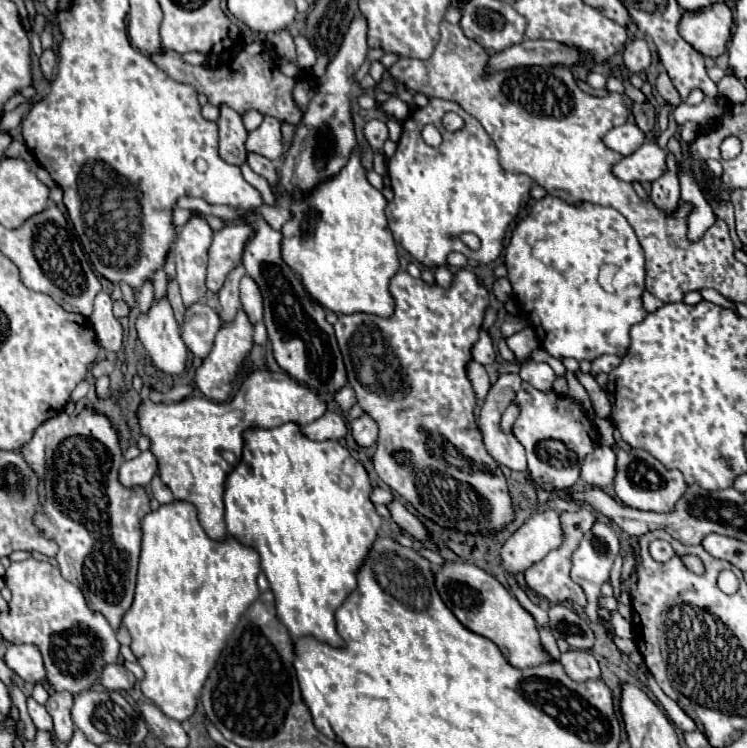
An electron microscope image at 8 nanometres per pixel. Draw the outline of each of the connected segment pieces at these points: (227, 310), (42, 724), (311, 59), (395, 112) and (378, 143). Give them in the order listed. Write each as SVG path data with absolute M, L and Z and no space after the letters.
M235 267L225 281L225 287L219 291L219 317L223 323L231 323L239 311L239 281L245 275L243 267Z
M27 697L27 709L29 709L29 715L35 723L37 729L43 729L43 731L53 731L53 721L49 719L49 713L43 705L39 705L33 697Z
M303 35L295 37L295 47L297 47L297 63L303 71L309 71L315 65L315 51L311 49L311 45L307 43L307 39Z
M391 97L389 101L383 101L381 111L389 117L395 117L397 121L403 121L407 117L407 105L399 97Z
M373 119L373 121L367 121L367 123L365 123L365 129L363 129L363 131L365 131L365 139L367 139L369 147L373 149L373 153L375 153L375 151L381 151L385 139L389 137L389 135L387 135L387 125L385 125L383 121Z

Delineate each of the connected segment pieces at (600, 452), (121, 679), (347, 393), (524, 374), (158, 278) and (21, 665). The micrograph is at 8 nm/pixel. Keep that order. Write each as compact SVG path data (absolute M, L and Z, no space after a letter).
M599 445L585 459L581 467L581 479L591 487L609 487L613 485L615 475L615 451L611 447Z
M115 663L101 669L99 683L109 691L119 691L119 689L131 689L135 683L135 677L123 665Z
M343 387L341 391L337 391L337 395L335 395L335 401L339 403L339 407L343 409L343 411L349 411L353 405L355 405L355 391L351 389L351 387Z
M527 363L521 367L519 377L537 391L549 391L557 376L547 363Z
M157 271L155 275L155 301L163 299L167 293L167 279L165 279L165 273L163 271Z
M9 645L5 653L5 663L25 681L43 681L45 665L41 651L35 645Z

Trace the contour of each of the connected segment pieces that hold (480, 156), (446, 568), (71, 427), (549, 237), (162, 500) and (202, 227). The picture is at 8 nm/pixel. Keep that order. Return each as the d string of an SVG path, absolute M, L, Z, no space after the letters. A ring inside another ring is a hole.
M431 99L427 107L417 109L409 115L409 119L403 121L403 133L397 143L395 157L387 157L387 171L393 187L393 201L387 205L387 221L389 229L395 237L395 241L421 265L435 269L441 265L447 265L447 255L453 251L459 251L479 263L491 263L495 261L503 251L503 241L507 235L509 225L516 219L520 209L530 200L530 191L534 181L523 173L511 175L505 173L499 165L499 159L495 159L495 145L487 131L481 127L481 123L465 113L457 103L443 101L443 99ZM447 111L455 111L465 119L465 127L461 131L449 133L441 125L441 115ZM423 125L435 125L439 133L443 135L443 143L439 147L429 147L421 139ZM461 233L475 233L481 239L481 247L477 251L471 251L461 239Z
M445 561L435 571L435 587L443 599L443 603L451 609L451 613L473 633L491 639L499 651L509 659L513 667L529 667L537 663L551 661L549 653L539 643L539 631L531 613L527 613L519 601L489 573L471 563Z
M83 409L73 417L65 417L65 413L61 413L61 417L63 419L55 417L45 421L35 431L33 439L21 447L23 459L39 479L39 503L33 515L33 523L43 533L43 537L59 545L59 553L55 555L55 559L59 563L61 575L83 591L89 609L101 613L109 621L109 625L117 629L121 625L121 615L125 615L125 611L133 603L137 561L141 551L141 519L151 511L149 495L145 487L127 489L119 483L123 451L119 433L105 413Z
M547 195L535 201L529 215L517 223L506 247L505 265L521 315L537 331L539 343L549 355L559 359L575 357L579 361L593 361L601 355L623 357L629 351L629 329L647 315L641 301L645 289L645 257L633 227L619 211L589 203L575 207L559 197ZM605 263L619 267L615 293L607 293L599 285L599 269Z
M159 475L153 477L151 481L151 491L153 491L153 497L159 501L159 505L167 505L167 503L173 503L173 493L169 491L169 487L165 487L165 483L161 483Z
M193 217L187 225L181 227L173 253L177 265L177 283L185 307L191 307L203 295L205 289L205 271L207 271L207 249L211 245L213 231L201 217Z

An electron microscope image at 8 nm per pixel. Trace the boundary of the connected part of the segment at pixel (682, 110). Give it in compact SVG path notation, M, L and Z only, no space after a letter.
M705 97L699 105L691 107L687 103L681 103L675 111L673 111L673 117L675 117L675 123L677 125L683 125L685 121L693 121L697 125L713 125L717 123L723 113L727 111L727 105L719 99L709 99Z

